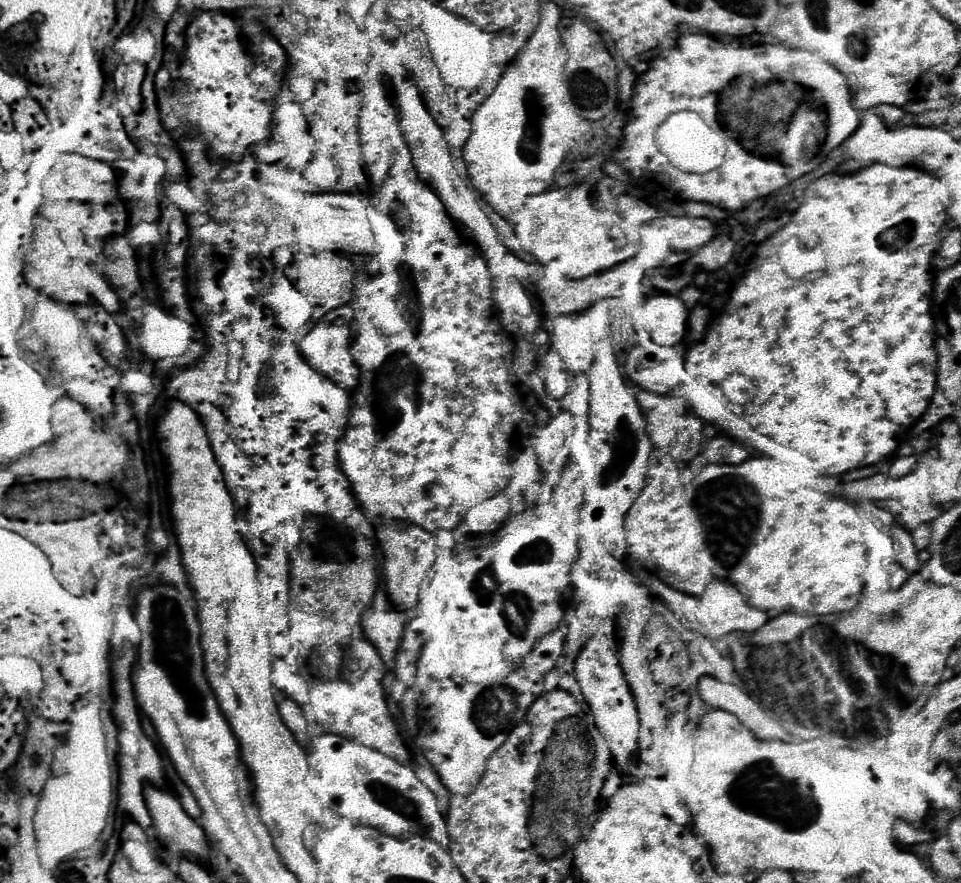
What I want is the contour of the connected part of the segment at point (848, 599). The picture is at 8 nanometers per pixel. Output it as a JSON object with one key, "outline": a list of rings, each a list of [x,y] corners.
{"outline":[[[772,437],[772,457],[758,451],[764,456],[768,457],[750,457],[746,459],[744,463],[740,465],[728,465],[728,463],[708,463],[702,473],[694,479],[694,489],[696,489],[696,495],[694,495],[694,513],[696,513],[696,519],[700,521],[702,529],[704,529],[704,559],[706,559],[706,565],[712,569],[712,573],[716,577],[724,577],[724,579],[730,579],[738,589],[740,593],[748,599],[750,605],[762,609],[762,611],[776,611],[776,613],[782,613],[782,611],[794,611],[794,613],[818,613],[818,615],[828,615],[828,613],[842,613],[842,611],[848,611],[852,609],[860,597],[862,597],[862,583],[864,583],[864,567],[866,567],[866,547],[864,547],[864,539],[862,539],[862,531],[860,531],[860,524],[872,524],[873,527],[880,529],[876,523],[874,523],[874,517],[868,513],[868,503],[874,503],[871,500],[851,502],[848,499],[842,497],[842,495],[826,495],[826,493],[820,493],[812,487],[812,481],[816,477],[824,477],[824,475],[832,475],[828,473],[828,469],[822,465],[822,461],[818,459],[812,459],[808,456],[808,453],[804,453],[802,449],[796,449],[792,441],[788,441],[786,437]]]}

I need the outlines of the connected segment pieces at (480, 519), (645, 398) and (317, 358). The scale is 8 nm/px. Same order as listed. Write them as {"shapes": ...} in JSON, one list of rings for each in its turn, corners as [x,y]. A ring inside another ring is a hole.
{"shapes":[[[[500,493],[500,495],[486,499],[484,503],[478,503],[476,507],[472,507],[464,515],[464,521],[470,529],[470,533],[486,533],[486,531],[494,531],[500,523],[504,523],[504,519],[510,515],[510,511],[512,511],[510,501]]],[[[642,389],[636,401],[640,403],[640,409],[646,411],[646,429],[658,449],[686,463],[698,455],[704,421],[698,415],[692,415],[692,409],[688,407],[686,399],[674,397],[674,395],[658,395],[658,393]]],[[[340,305],[336,311],[328,311],[328,315],[324,315],[306,335],[302,353],[322,375],[344,389],[352,389],[360,377],[360,367],[356,367],[356,359],[352,355],[352,305]]]]}

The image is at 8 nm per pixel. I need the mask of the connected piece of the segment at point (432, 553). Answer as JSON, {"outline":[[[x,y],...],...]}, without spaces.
{"outline":[[[382,523],[375,528],[375,537],[388,537],[382,541],[386,563],[384,563],[384,577],[386,577],[386,595],[392,607],[396,609],[410,609],[418,603],[422,583],[426,579],[428,569],[432,567],[436,559],[436,545],[434,545],[434,535],[428,531],[410,525],[408,529],[397,531],[389,526],[388,523]]]}

